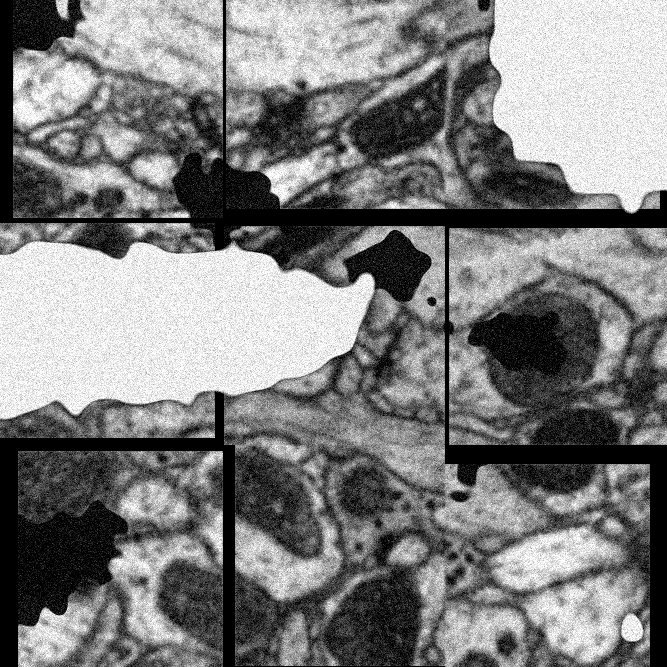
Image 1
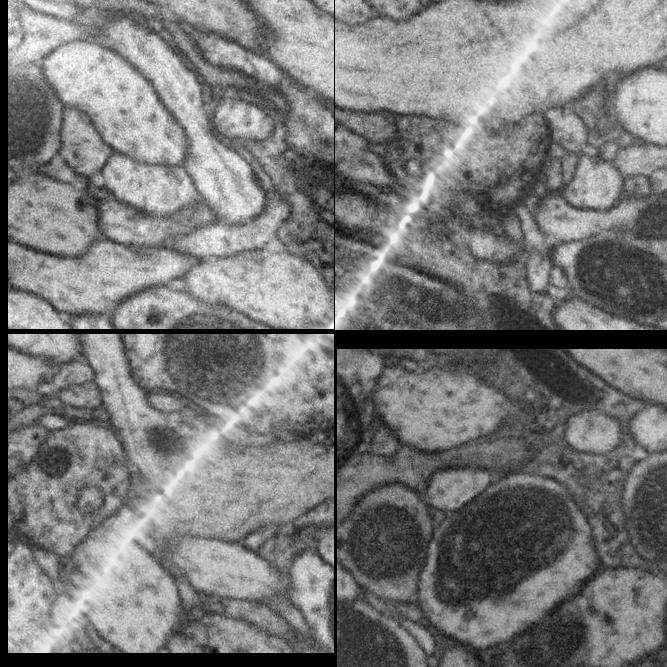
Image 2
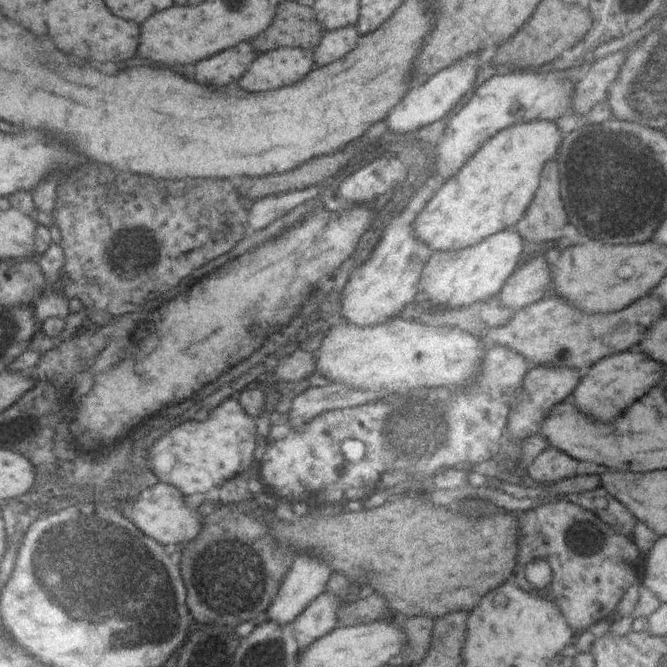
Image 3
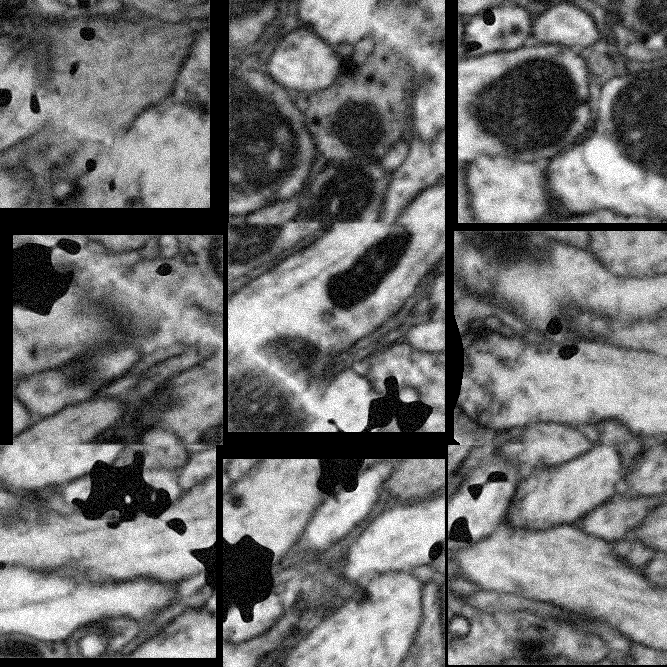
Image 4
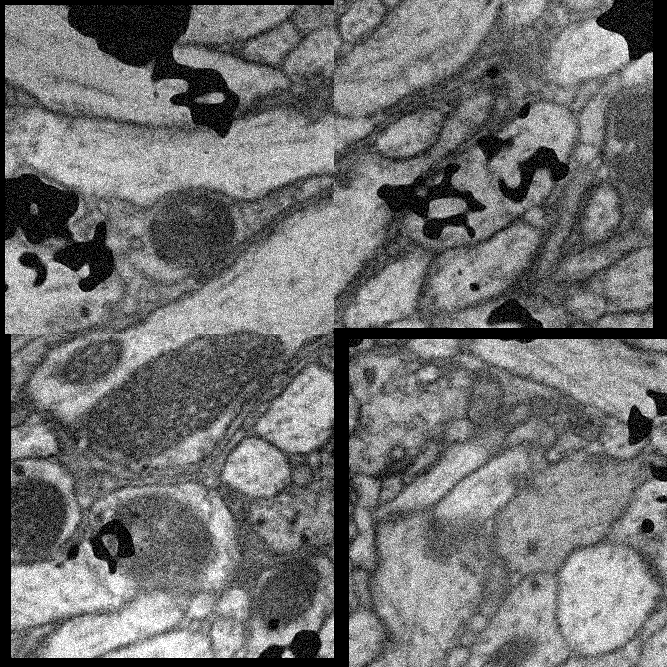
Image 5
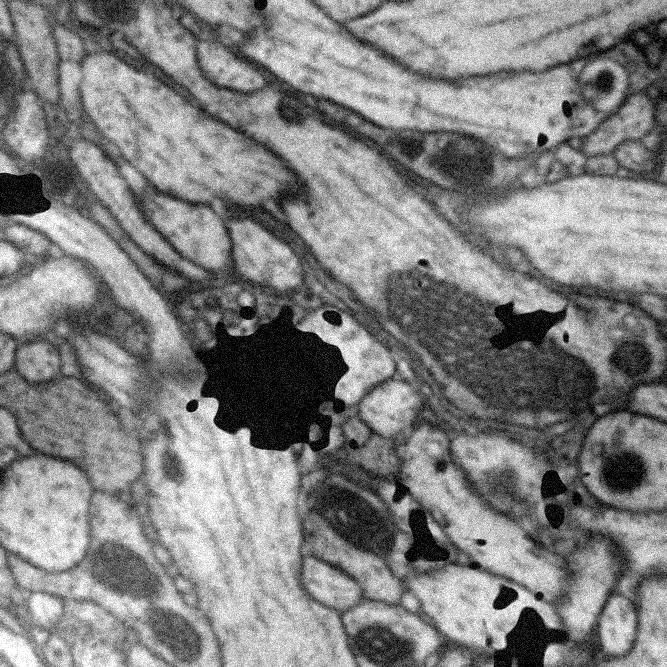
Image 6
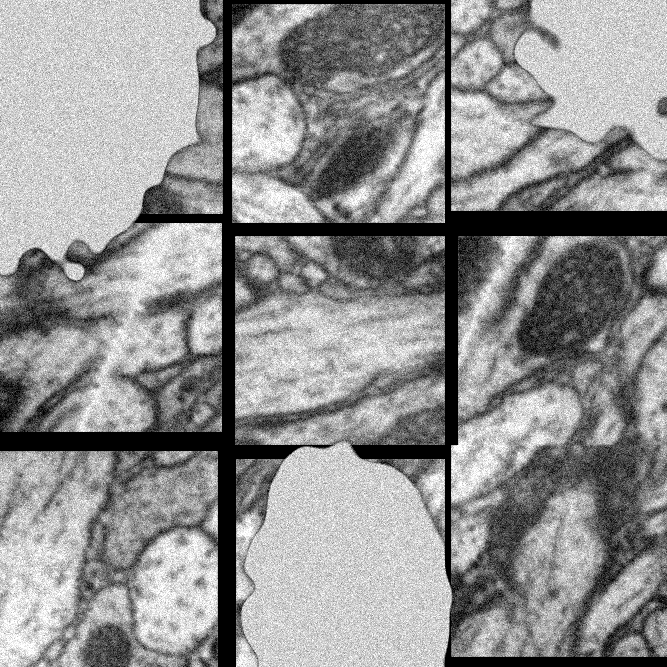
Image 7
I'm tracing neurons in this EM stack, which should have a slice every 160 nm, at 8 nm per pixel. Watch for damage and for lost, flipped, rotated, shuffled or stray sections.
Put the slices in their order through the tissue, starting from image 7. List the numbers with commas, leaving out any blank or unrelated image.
7, 6, 5, 4, 3, 2, 1

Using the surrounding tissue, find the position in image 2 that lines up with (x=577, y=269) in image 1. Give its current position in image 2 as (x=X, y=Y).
(x=181, y=286)

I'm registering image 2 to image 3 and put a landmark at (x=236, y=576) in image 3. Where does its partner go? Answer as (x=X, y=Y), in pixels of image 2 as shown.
(x=374, y=539)

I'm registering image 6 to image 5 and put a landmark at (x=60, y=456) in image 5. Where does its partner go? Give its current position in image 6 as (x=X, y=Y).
(x=600, y=409)

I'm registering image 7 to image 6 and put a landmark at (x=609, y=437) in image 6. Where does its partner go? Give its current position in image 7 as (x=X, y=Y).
(x=274, y=100)

